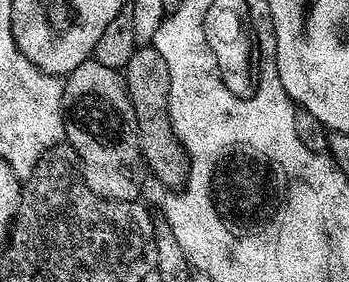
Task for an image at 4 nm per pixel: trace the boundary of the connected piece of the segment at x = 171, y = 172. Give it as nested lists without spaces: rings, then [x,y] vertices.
[[[139,46],[134,49],[132,58],[124,69],[126,89],[130,94],[130,101],[136,110],[138,122],[138,141],[142,147],[142,158],[147,169],[154,171],[154,176],[166,188],[170,190],[185,189],[190,177],[190,155],[182,145],[182,140],[176,134],[174,123],[170,117],[170,75],[168,74],[168,62],[160,58],[160,54],[152,46]]]

